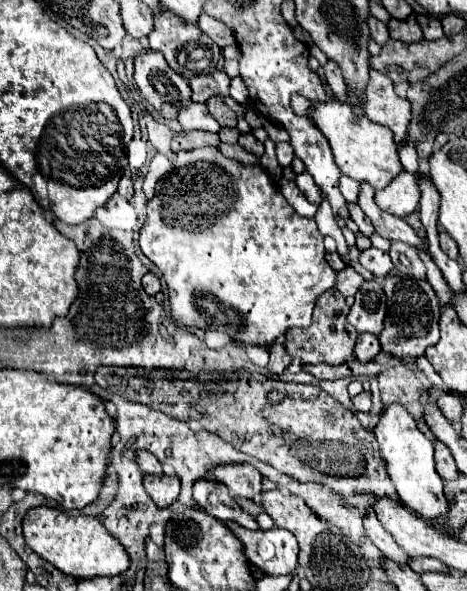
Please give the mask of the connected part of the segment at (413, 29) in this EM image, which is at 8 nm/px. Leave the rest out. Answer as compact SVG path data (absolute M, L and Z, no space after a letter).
M411 16L409 20L403 20L403 22L391 18L391 22L387 24L387 28L389 28L391 40L399 40L399 42L405 42L405 44L423 40L423 34L421 34L421 28L419 28L415 16Z

